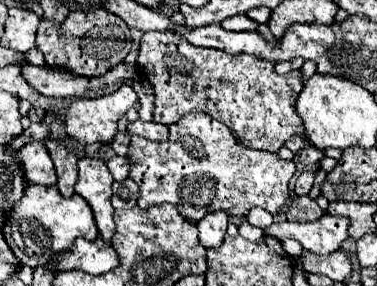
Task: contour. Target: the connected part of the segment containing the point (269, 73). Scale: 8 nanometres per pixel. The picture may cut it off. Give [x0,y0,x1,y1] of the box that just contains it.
[137,31,305,153]

